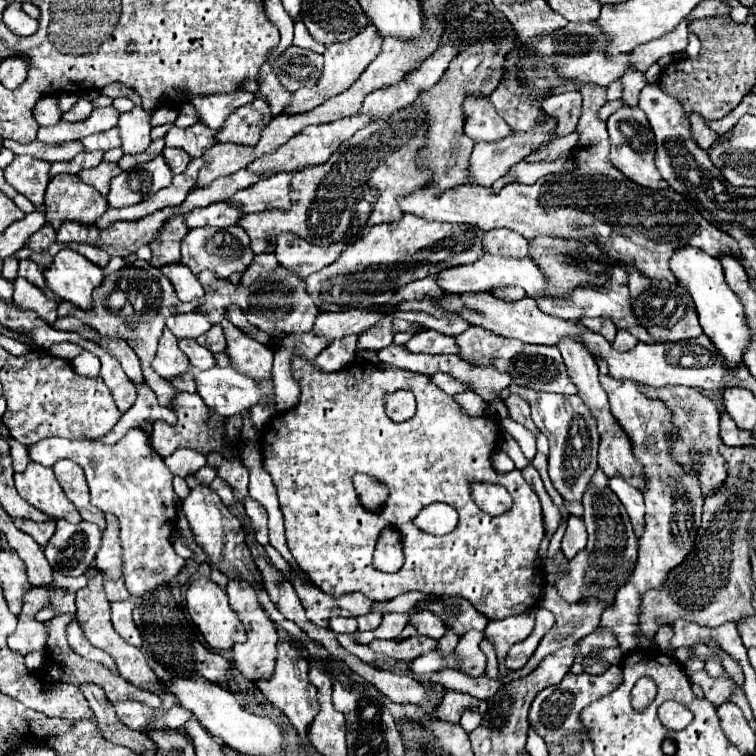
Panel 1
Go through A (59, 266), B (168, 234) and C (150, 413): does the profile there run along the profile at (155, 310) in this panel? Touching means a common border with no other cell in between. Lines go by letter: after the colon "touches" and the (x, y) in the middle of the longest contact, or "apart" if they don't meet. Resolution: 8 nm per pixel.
A: touches (92, 293)
B: touches (153, 265)
C: touches (155, 394)

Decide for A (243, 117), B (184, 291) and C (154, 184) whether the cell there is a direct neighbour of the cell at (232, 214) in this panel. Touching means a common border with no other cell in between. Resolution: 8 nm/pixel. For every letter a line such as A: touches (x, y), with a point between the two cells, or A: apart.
A: apart
B: apart
C: apart

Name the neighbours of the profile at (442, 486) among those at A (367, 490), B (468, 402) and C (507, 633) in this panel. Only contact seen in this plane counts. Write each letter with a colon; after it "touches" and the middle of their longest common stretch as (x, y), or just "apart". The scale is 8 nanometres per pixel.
A: touches (376, 480)
B: touches (466, 413)
C: touches (512, 616)

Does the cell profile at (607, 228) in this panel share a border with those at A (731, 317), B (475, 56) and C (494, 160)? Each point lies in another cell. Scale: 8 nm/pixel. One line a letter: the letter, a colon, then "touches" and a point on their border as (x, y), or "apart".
A: touches (684, 247)
B: touches (447, 188)
C: touches (478, 184)

